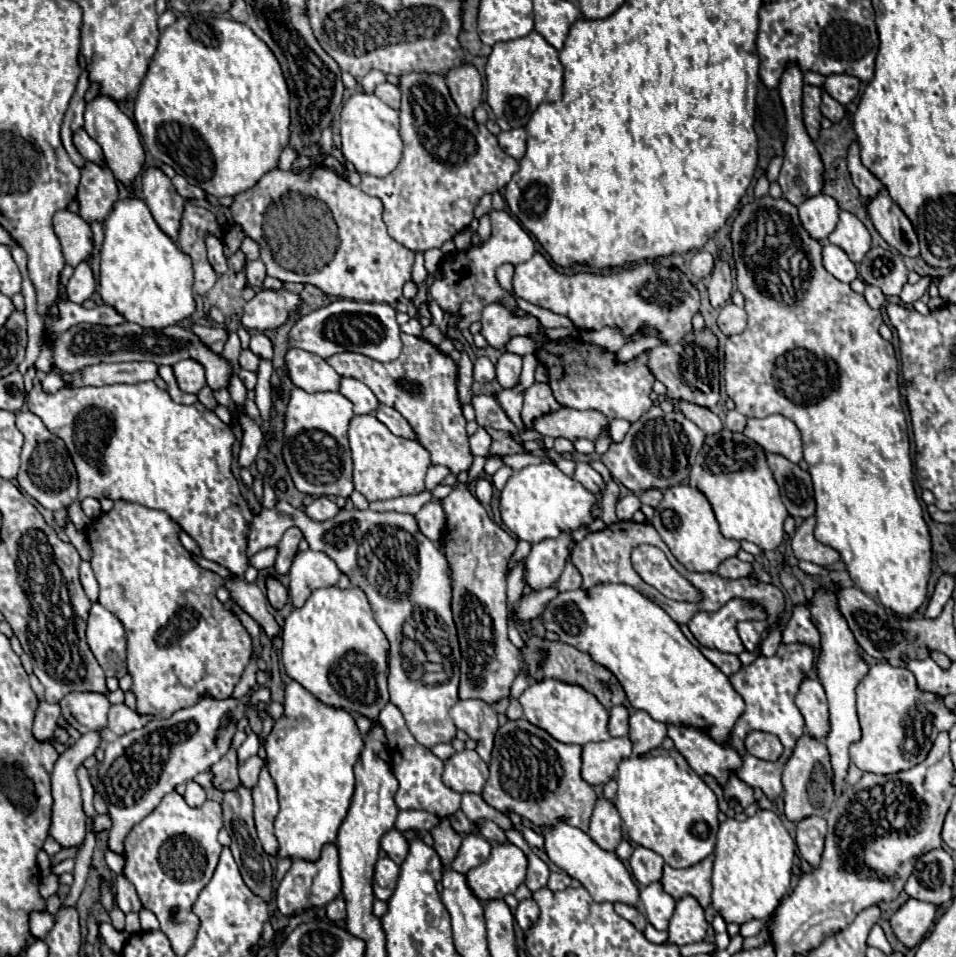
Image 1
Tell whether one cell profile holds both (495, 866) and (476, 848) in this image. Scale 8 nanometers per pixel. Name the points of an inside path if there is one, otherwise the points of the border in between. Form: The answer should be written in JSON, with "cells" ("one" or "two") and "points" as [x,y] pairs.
{"cells":"two","points":[[466,874],[473,868],[479,866],[479,864],[482,864],[484,861],[488,860],[488,857],[491,856],[493,842]]}

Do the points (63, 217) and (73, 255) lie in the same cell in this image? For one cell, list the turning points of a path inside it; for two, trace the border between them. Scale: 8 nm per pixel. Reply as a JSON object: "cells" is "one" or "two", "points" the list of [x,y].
{"cells":"one","points":[[70,236]]}

